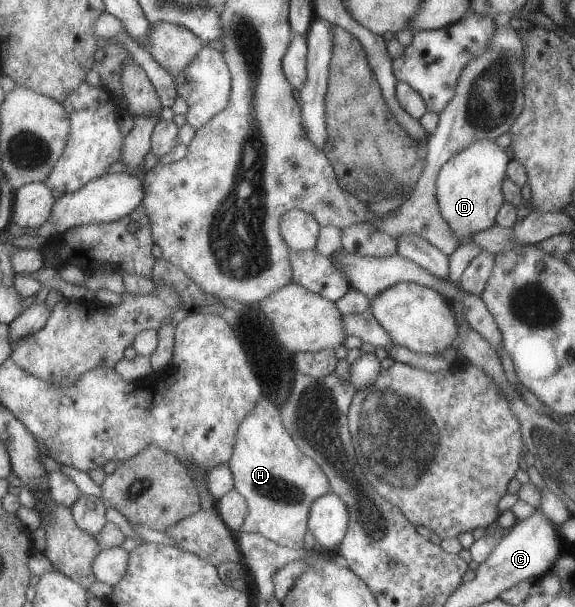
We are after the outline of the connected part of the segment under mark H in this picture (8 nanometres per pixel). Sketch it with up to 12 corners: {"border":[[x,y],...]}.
{"border":[[269,397],[236,430],[228,467],[240,532],[303,552],[330,490]]}

